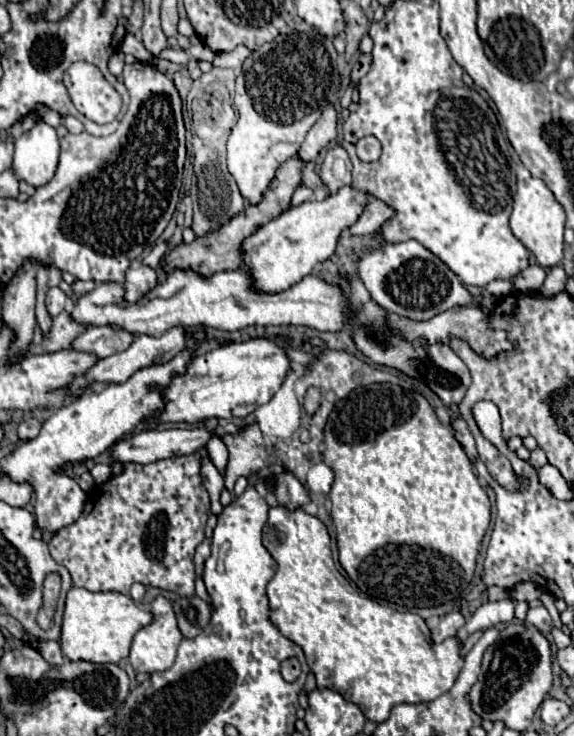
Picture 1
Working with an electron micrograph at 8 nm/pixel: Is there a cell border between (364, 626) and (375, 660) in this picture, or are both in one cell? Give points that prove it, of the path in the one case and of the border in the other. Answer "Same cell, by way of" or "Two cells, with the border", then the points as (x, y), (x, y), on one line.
Same cell, by way of (379, 653)

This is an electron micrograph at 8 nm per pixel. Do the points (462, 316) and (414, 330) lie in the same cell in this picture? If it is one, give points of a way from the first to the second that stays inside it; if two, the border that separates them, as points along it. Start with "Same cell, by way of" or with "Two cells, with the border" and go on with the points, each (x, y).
Same cell, by way of (438, 329)

